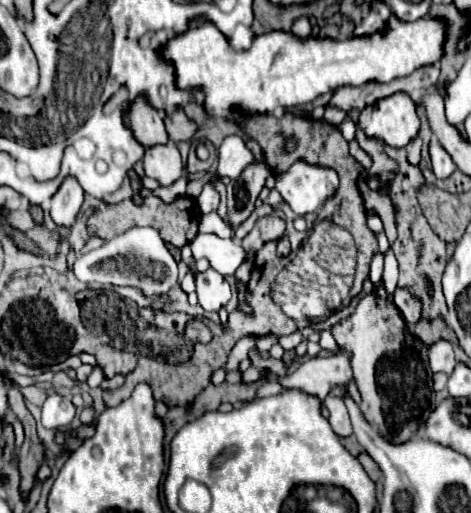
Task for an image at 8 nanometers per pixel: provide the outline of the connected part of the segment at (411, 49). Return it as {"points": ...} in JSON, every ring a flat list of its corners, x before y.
{"points":[[392,19,388,23,386,33,376,33,370,37,354,37,354,39,344,39,344,41,334,41,334,39,296,39,292,33,284,31,270,31,264,35,254,37,254,45,248,51,236,53,226,37,212,25,212,23,198,23,192,21,188,29,174,37,166,47,164,47,164,57,176,65,176,85,178,87,194,87,202,89,206,93,204,109,210,115,224,117,228,119,232,111,240,111,244,117,254,115,254,113,274,113,278,107,294,107,294,105,304,105,316,99,322,93,328,93,332,89,340,89,342,85,364,85,368,81,380,81,388,83,396,77,410,75,414,69,422,65,432,65,440,59,442,55,442,43,444,43,444,25,438,19,418,19,414,23,404,23,398,19]]}

